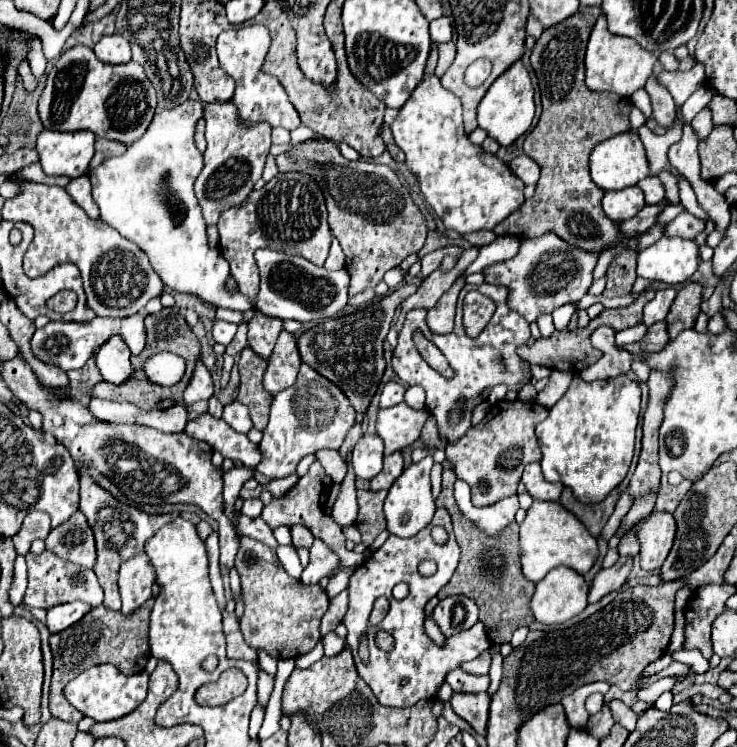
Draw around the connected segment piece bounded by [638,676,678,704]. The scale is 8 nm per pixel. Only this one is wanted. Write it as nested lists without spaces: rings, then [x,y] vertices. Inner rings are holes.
[[[666,676],[664,680],[658,680],[658,682],[654,682],[652,686],[638,690],[638,700],[646,702],[646,704],[654,704],[654,700],[656,700],[662,692],[666,692],[666,690],[672,690],[672,688],[674,688],[676,678],[678,678],[678,676]]]

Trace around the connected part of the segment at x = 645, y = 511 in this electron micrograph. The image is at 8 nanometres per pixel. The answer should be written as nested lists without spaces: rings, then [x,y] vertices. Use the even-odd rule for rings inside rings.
[[[648,494],[642,498],[638,498],[633,502],[629,512],[622,519],[620,526],[611,540],[608,542],[609,548],[616,548],[619,545],[621,535],[630,529],[639,519],[648,516],[654,509],[657,497]]]

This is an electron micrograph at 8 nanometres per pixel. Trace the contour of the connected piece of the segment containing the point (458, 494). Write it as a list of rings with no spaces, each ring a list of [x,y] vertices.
[[[456,480],[454,484],[454,498],[460,506],[460,512],[474,522],[486,536],[500,536],[504,532],[504,528],[514,522],[514,516],[520,508],[518,504],[518,496],[510,496],[506,500],[500,500],[498,504],[486,506],[486,508],[476,508],[470,502],[470,486],[466,486],[466,482]]]

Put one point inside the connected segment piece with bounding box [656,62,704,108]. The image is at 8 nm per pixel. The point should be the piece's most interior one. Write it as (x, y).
(681, 84)

